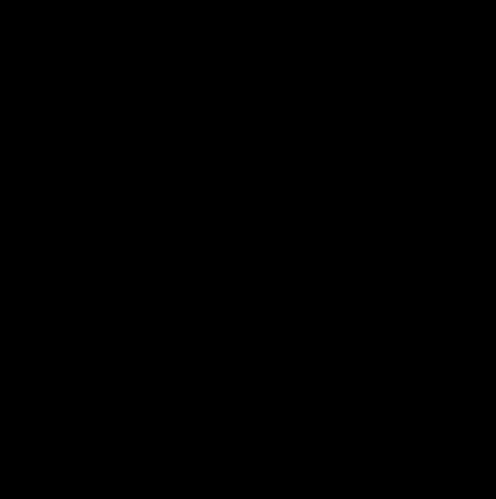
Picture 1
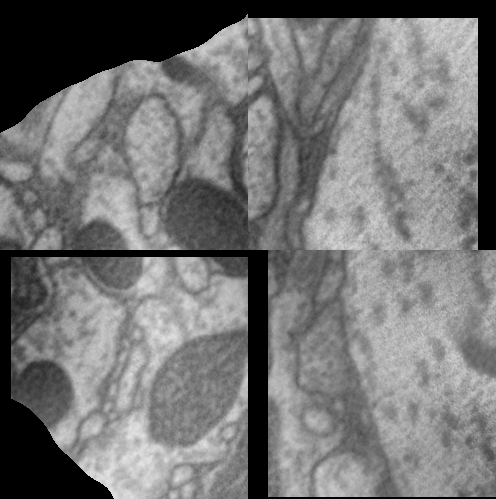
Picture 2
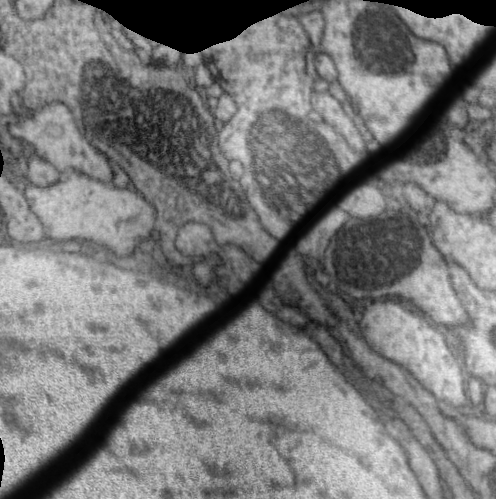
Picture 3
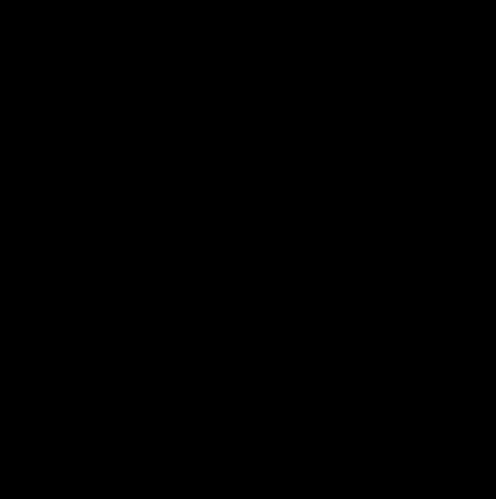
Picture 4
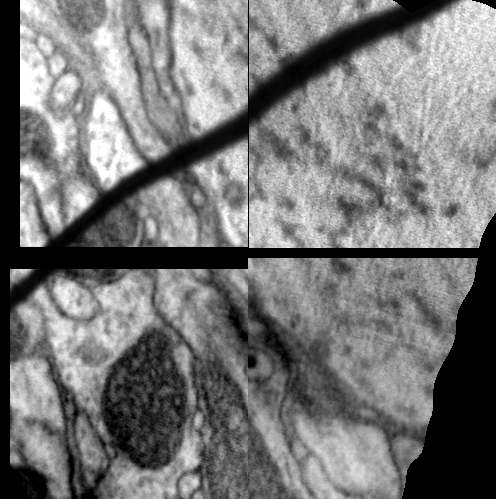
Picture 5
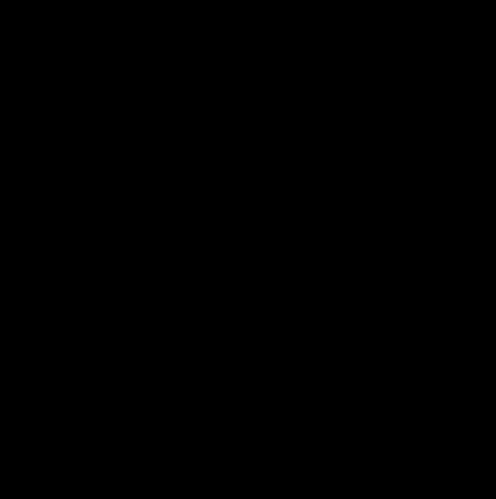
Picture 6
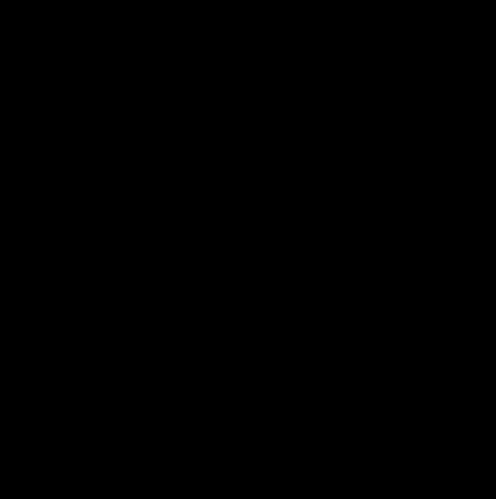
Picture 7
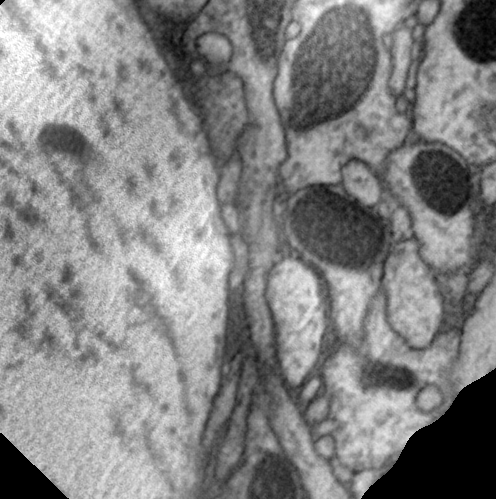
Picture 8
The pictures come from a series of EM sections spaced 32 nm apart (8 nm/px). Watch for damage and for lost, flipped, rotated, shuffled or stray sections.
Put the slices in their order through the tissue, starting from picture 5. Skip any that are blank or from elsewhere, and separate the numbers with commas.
5, 3, 8, 2

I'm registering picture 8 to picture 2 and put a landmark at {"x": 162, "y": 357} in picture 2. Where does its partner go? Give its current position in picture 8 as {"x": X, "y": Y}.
{"x": 372, "y": 90}

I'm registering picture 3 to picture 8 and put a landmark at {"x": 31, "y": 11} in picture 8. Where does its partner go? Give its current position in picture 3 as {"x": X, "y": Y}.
{"x": 32, "y": 335}

